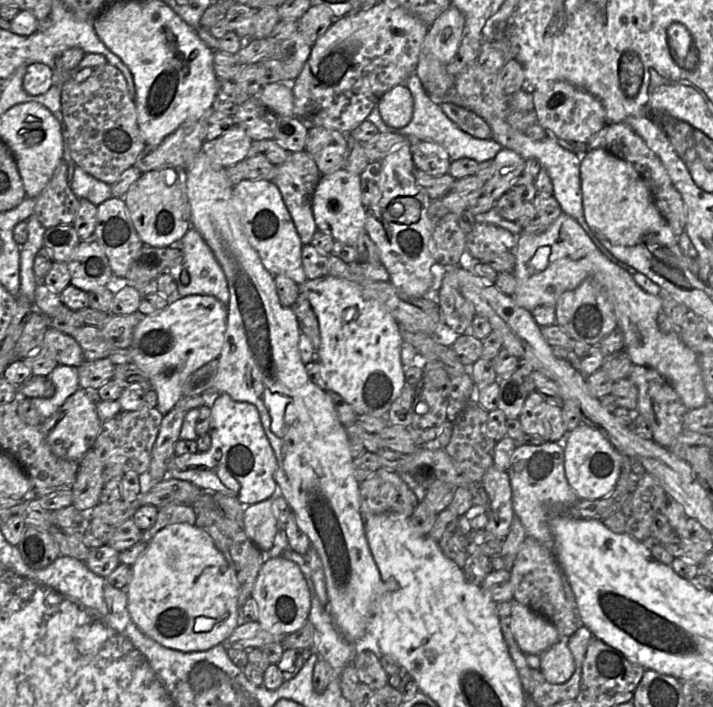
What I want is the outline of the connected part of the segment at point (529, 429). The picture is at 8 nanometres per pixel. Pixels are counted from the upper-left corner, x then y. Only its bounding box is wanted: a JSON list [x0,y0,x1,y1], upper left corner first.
[517,394,568,442]

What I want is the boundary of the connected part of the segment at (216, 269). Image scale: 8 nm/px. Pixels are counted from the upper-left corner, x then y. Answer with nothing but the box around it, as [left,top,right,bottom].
[167,226,230,309]

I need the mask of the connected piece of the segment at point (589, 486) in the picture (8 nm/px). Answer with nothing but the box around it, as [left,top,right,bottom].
[564,424,621,499]

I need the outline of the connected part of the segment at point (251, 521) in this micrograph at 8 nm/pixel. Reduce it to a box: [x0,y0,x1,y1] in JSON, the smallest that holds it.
[243,498,278,552]

